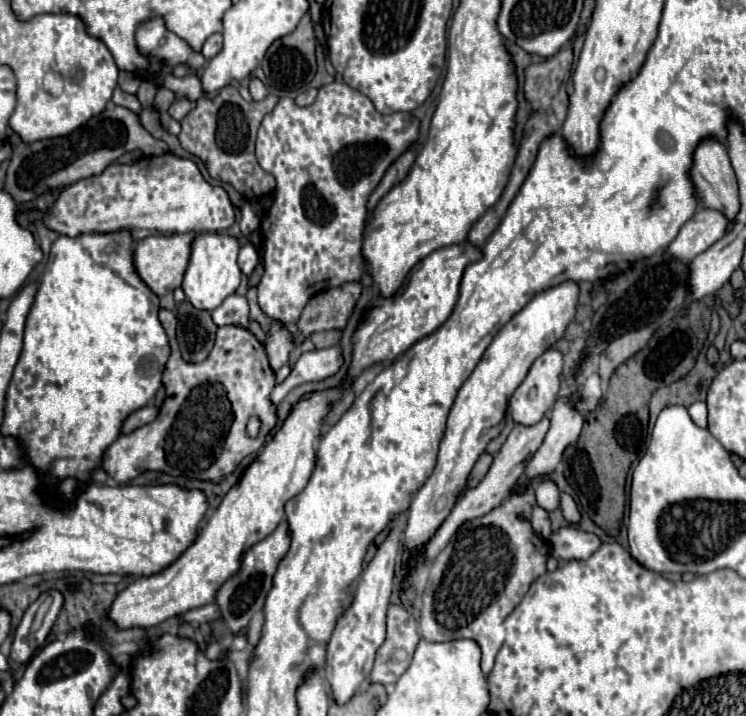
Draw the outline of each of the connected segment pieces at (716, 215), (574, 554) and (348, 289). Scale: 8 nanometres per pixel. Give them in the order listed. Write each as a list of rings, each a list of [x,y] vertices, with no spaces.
[[[700,209],[684,223],[678,237],[668,245],[668,253],[690,261],[722,239],[726,235],[726,227],[730,227],[730,219],[726,219],[722,211]]]
[[[562,527],[560,531],[552,533],[552,537],[548,539],[550,547],[552,547],[552,557],[556,559],[588,559],[600,545],[600,537],[596,537],[594,533],[586,533],[580,531],[576,527]]]
[[[344,283],[340,289],[328,289],[312,297],[298,321],[294,345],[300,345],[316,331],[344,329],[360,299],[360,289],[360,283]]]

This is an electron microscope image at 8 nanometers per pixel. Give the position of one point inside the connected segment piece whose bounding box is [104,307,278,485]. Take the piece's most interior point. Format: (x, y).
(200, 433)

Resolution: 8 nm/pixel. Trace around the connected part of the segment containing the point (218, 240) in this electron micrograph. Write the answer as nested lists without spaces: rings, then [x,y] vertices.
[[[198,233],[194,237],[182,289],[186,293],[186,299],[196,309],[212,311],[238,289],[242,277],[242,271],[238,267],[238,251],[240,251],[240,241],[228,233]]]

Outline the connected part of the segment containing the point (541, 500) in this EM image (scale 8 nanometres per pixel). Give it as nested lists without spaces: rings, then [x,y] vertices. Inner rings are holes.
[[[544,477],[536,485],[536,503],[548,513],[556,511],[560,507],[560,491],[550,477]]]

